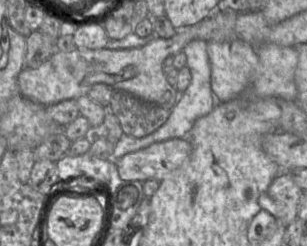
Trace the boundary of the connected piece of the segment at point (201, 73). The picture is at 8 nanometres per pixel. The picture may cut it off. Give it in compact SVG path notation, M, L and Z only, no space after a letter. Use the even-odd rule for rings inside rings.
M193 40L189 42L183 49L187 57L187 65L191 71L191 83L183 93L183 96L177 101L170 112L167 121L153 133L136 138L124 134L115 144L115 149L112 154L112 160L117 161L128 153L132 153L150 146L156 142L163 142L173 138L188 138L195 122L209 113L217 105L212 88L211 88L211 65L207 53L207 42L204 40Z

